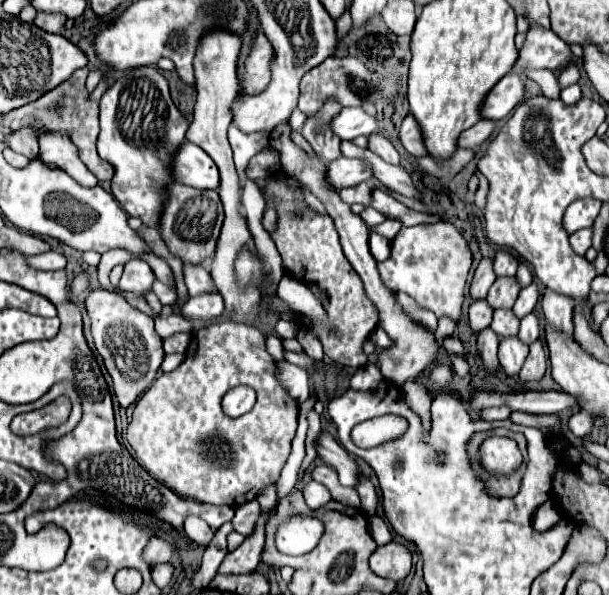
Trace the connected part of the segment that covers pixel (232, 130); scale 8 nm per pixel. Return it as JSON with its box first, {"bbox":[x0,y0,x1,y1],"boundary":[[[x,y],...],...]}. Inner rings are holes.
{"bbox":[228,122,268,194],"boundary":[[[234,122],[228,128],[228,138],[230,138],[233,158],[241,185],[240,194],[242,194],[244,182],[247,181],[246,168],[248,163],[256,155],[256,152],[260,152],[268,144],[268,138],[264,138],[264,134],[244,134],[242,130],[238,130],[234,126]]]}

